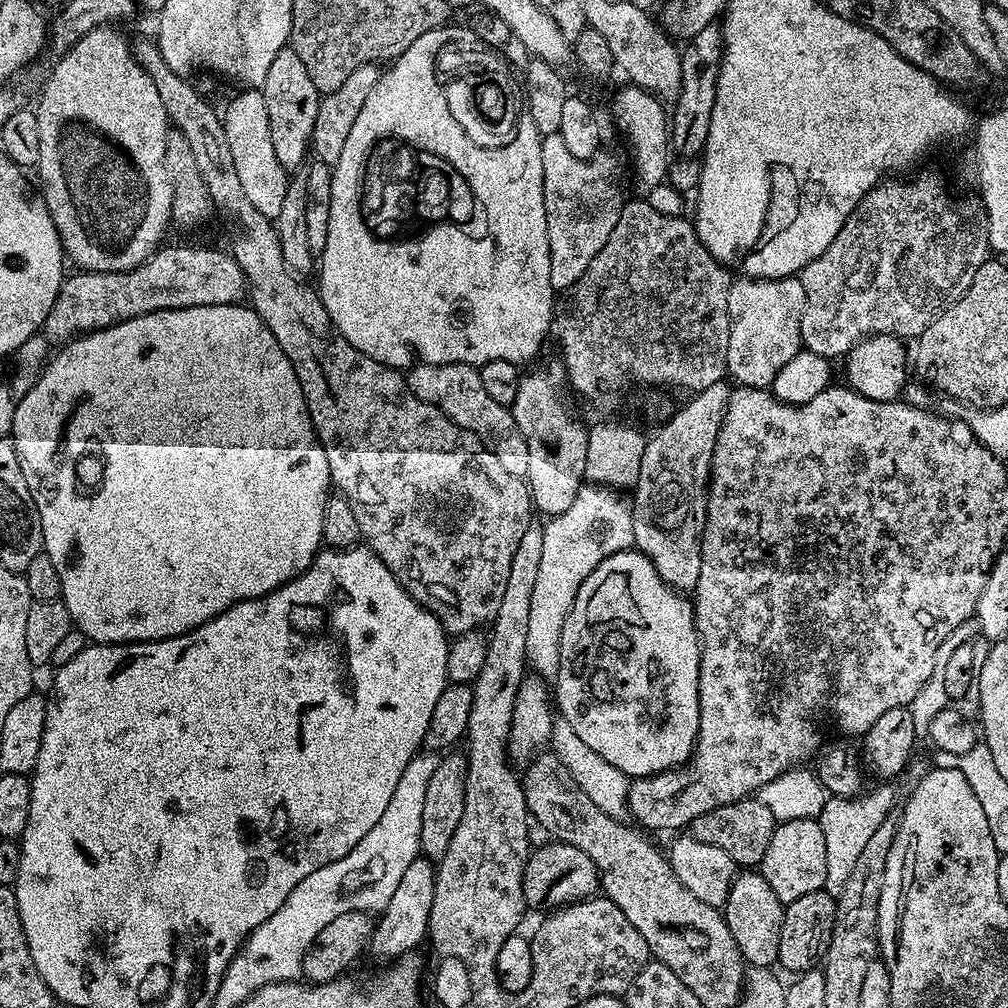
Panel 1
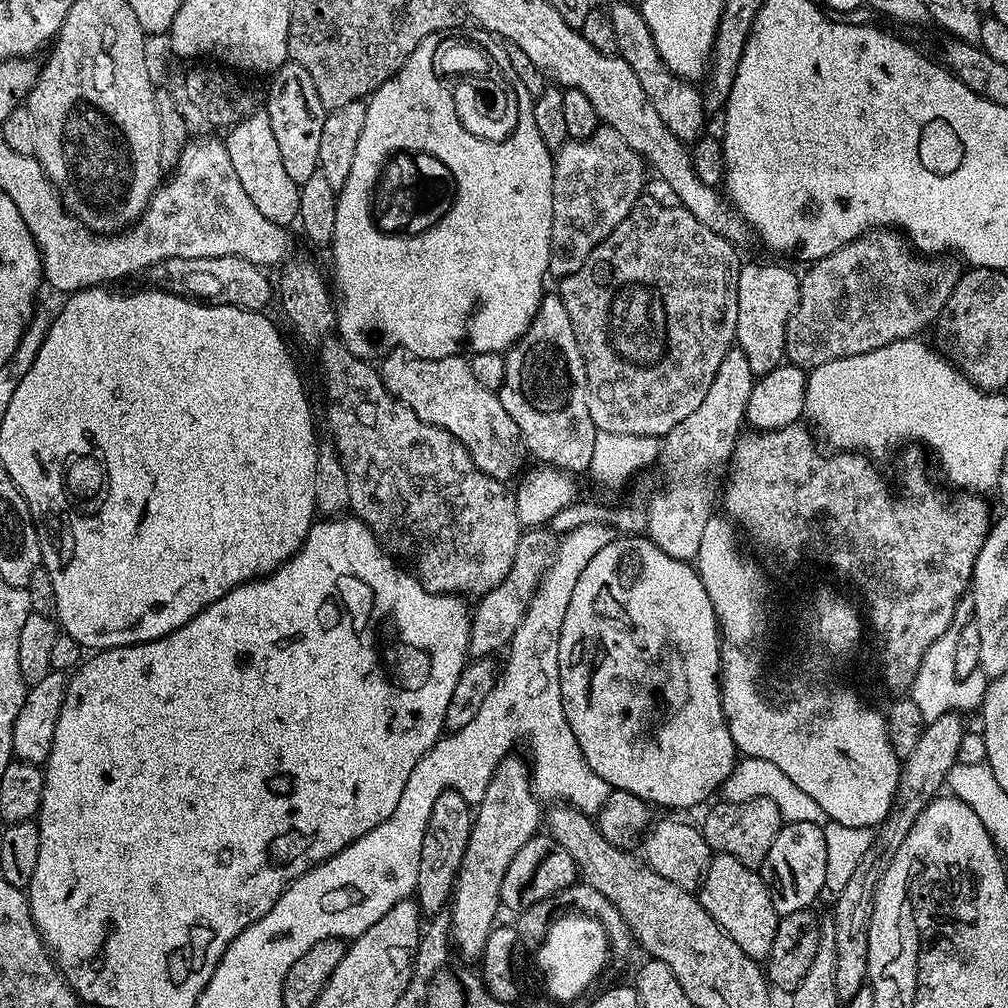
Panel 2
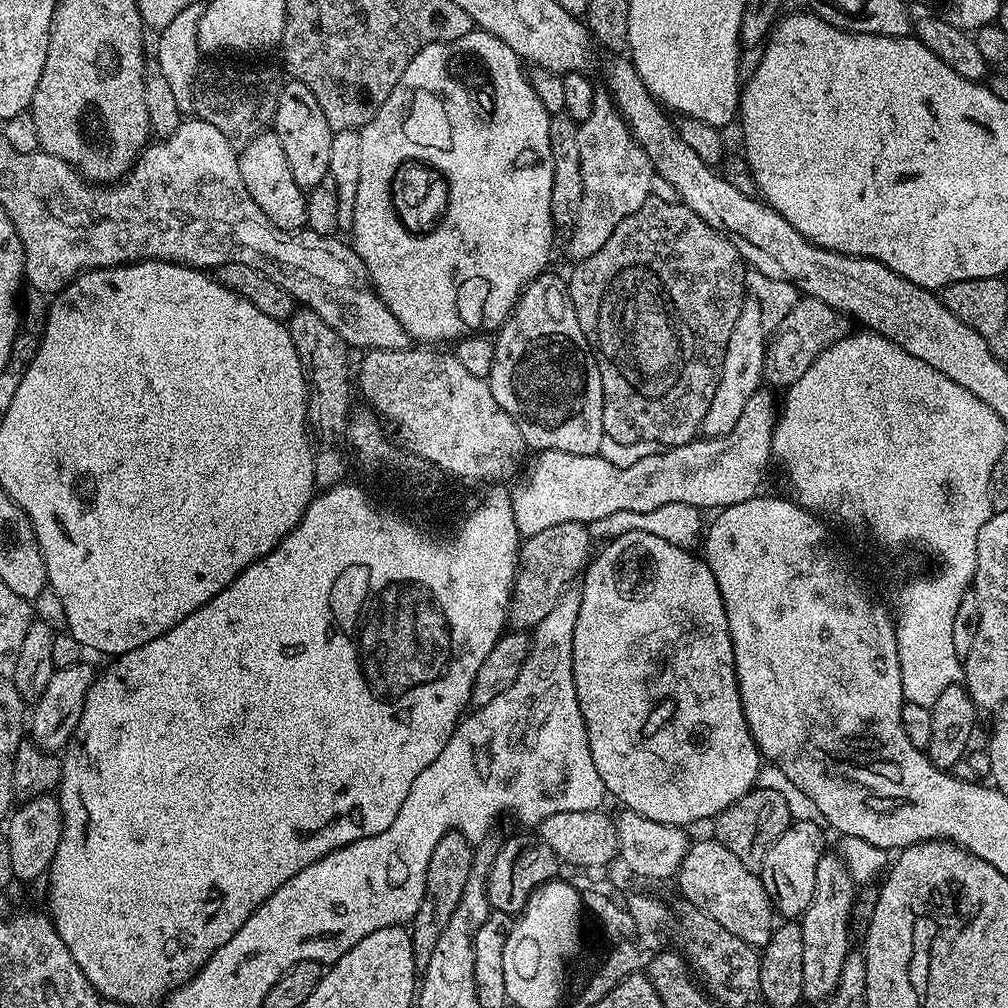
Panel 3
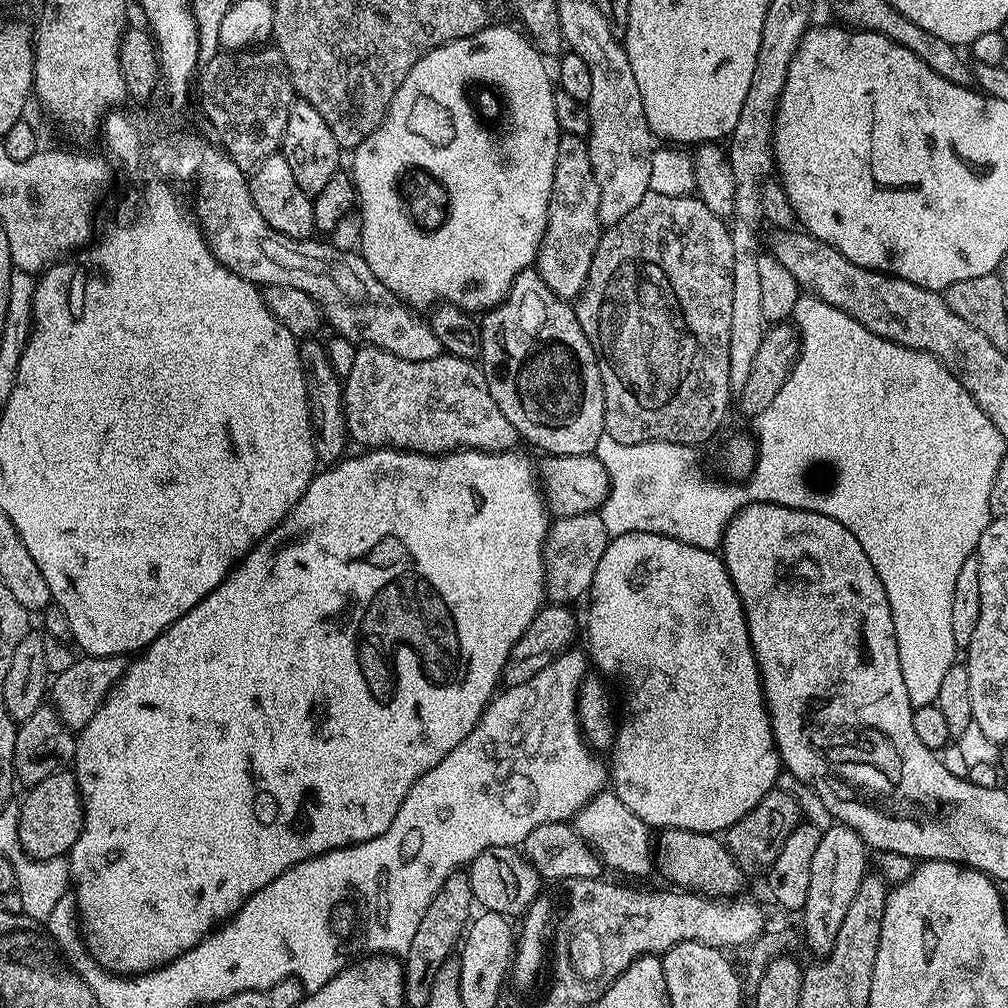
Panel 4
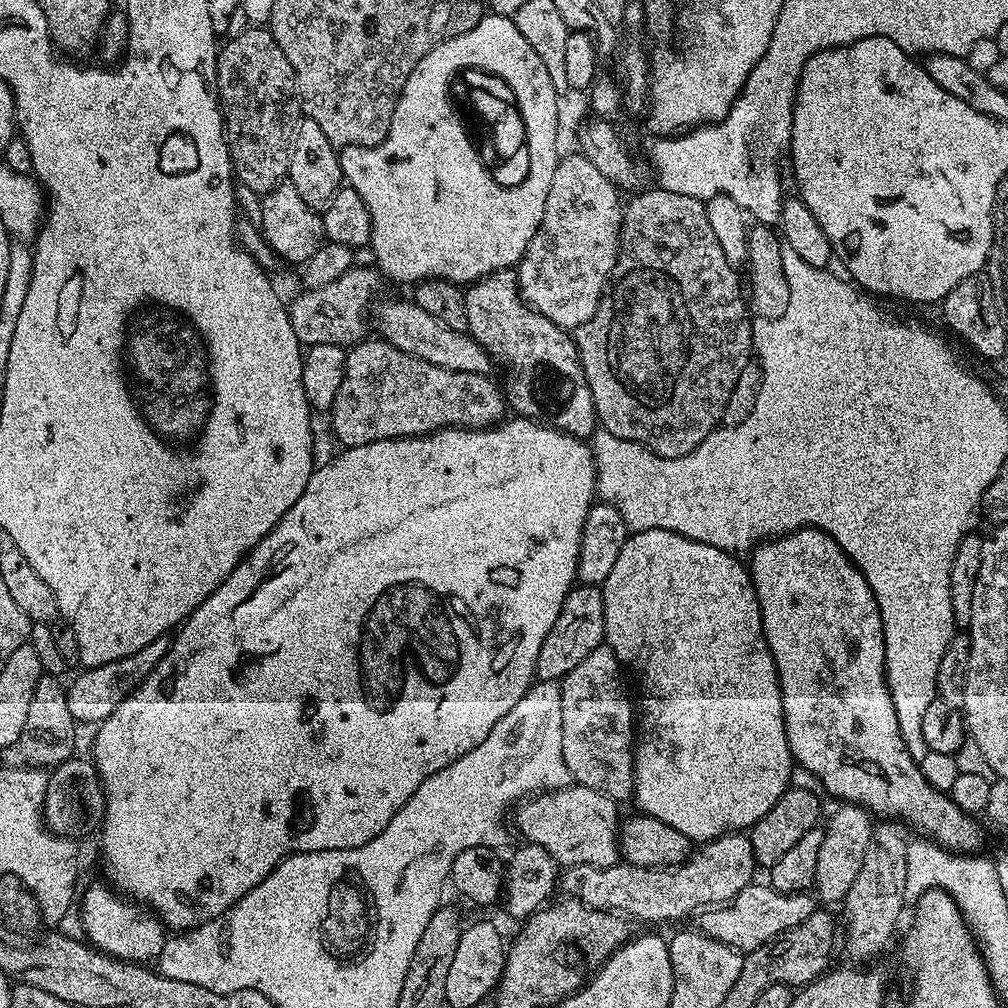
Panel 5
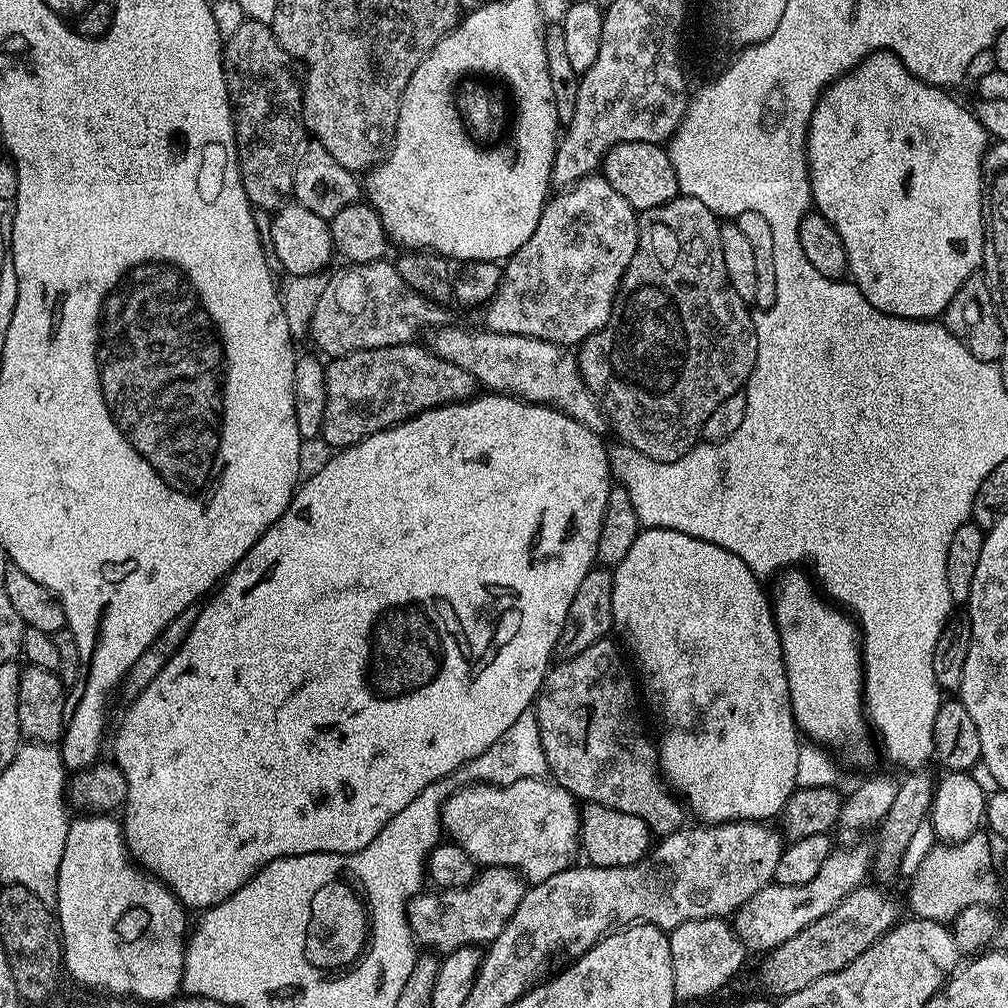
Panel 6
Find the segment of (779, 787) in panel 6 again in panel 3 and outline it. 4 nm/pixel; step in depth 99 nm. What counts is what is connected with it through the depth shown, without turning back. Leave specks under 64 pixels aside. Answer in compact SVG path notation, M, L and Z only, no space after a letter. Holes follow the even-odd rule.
M627 532L609 539L604 548L595 553L582 576L578 622L574 622L574 650L572 651L572 669L574 670L574 690L586 722L586 734L590 742L590 754L594 758L594 770L602 778L605 793L624 803L629 812L637 812L654 822L689 826L699 820L711 821L726 806L738 802L746 793L757 787L762 757L755 738L750 734L748 723L742 710L738 694L736 667L734 666L734 646L730 642L730 626L726 622L726 606L714 582L714 574L699 555L689 549L679 548L666 538L658 538L645 532Z

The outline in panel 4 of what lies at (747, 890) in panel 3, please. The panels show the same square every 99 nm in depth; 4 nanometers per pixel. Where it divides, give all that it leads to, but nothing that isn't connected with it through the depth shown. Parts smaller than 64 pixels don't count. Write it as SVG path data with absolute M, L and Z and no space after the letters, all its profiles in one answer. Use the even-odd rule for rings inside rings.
M665 828L663 831L659 833L655 837L654 840L654 868L657 873L661 872L662 875L665 876L666 879L669 880L669 885L675 886L680 890L687 890L690 892L698 892L709 898L731 898L737 893L741 891L740 888L744 884L744 880L746 880L745 873L741 872L740 867L736 865L736 860L732 857L731 854L728 853L728 845L725 843L723 839L719 835L713 834L711 832L691 832L690 830L686 830L685 828Z

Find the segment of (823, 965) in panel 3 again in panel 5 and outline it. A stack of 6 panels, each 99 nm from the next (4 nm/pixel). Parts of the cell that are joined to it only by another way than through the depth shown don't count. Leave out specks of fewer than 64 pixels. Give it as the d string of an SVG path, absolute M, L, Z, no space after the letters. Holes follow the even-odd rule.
M847 802L841 803L836 814L827 817L823 825L822 847L818 850L818 870L814 870L814 896L821 905L843 905L850 886L854 886L854 878L858 878L866 846L870 846L873 827L874 820L868 809Z

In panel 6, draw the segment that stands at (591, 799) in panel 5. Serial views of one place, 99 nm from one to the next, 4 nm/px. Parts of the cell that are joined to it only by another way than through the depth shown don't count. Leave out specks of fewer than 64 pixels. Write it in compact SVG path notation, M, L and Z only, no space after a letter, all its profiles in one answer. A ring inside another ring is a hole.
M548 778L519 780L513 784L469 782L457 787L444 802L442 828L480 866L515 868L525 881L537 884L562 870L573 867L580 848L581 805L575 796Z

